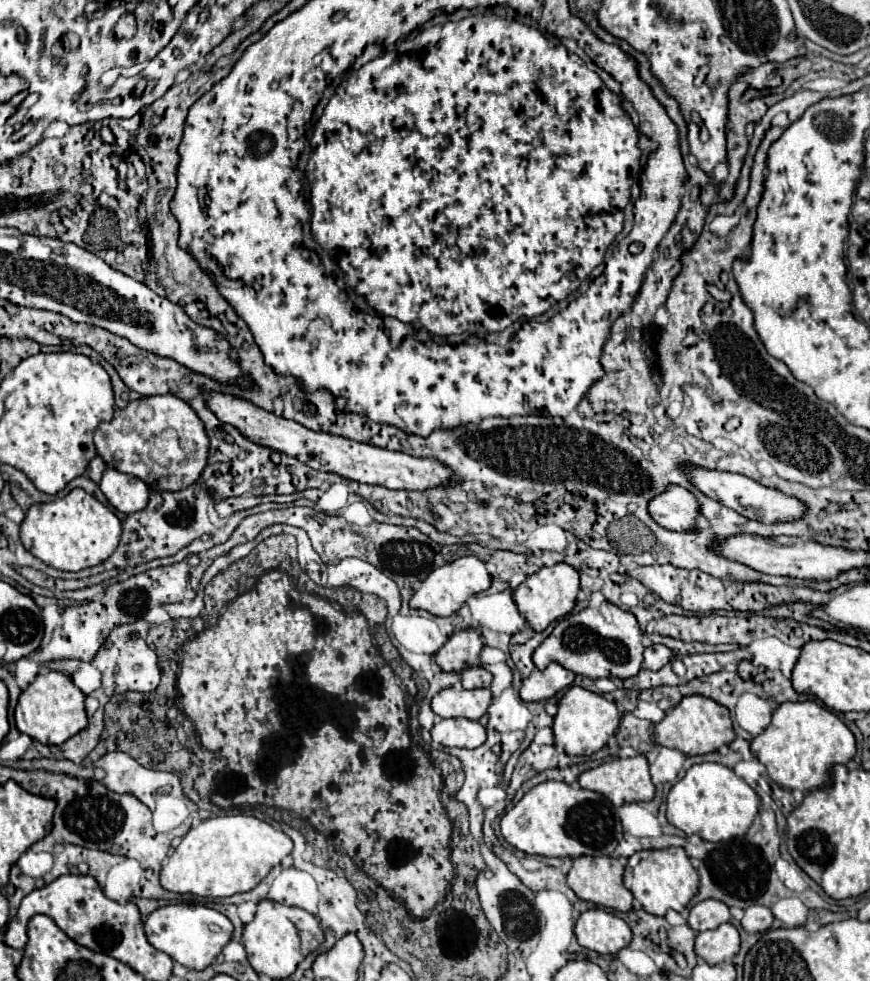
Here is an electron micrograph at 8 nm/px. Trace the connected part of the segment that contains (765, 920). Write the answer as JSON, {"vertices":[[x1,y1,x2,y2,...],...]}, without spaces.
{"vertices":[[750,905,744,911,742,927,748,933,766,933,770,929,772,921,774,921,774,915,772,915,772,911,768,907,764,907,764,905]]}

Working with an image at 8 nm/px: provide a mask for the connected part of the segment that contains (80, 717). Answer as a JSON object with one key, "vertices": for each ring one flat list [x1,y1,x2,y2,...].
{"vertices":[[58,671,40,673,34,683,22,691,14,717,18,731,26,733,34,741,40,741,42,745,62,745,66,739,74,737,88,725,84,711,84,693,72,683,68,675]]}

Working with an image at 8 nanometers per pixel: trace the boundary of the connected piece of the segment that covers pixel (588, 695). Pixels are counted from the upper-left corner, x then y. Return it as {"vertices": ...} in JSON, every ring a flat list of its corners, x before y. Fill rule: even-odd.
{"vertices":[[570,687,558,701,558,713,554,717,554,745,562,747,568,755,592,755,600,751,610,735,620,725,620,711,604,695,596,695,582,687]]}

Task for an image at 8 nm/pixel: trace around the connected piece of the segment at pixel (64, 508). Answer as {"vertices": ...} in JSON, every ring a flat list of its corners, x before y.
{"vertices":[[74,489,66,497,50,503,32,505,20,525,22,545,34,553,34,557,60,571,80,571,100,565,116,551,120,535,120,519,82,489]]}

